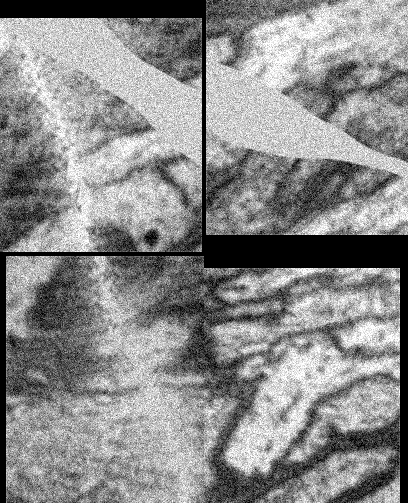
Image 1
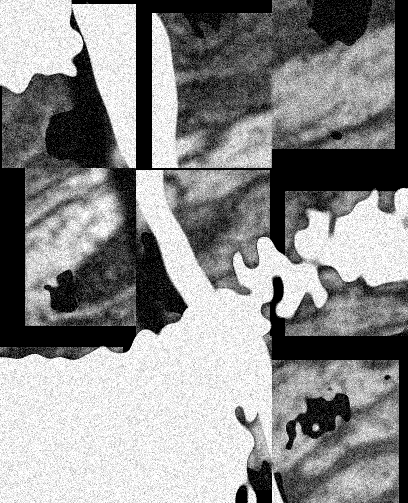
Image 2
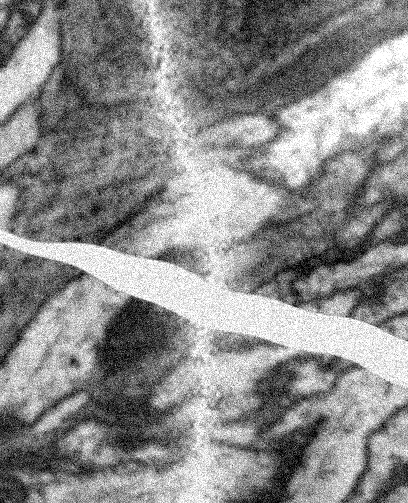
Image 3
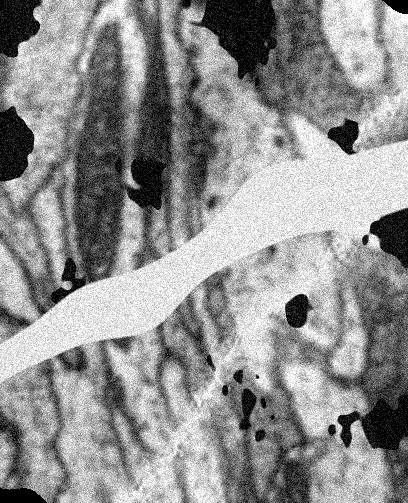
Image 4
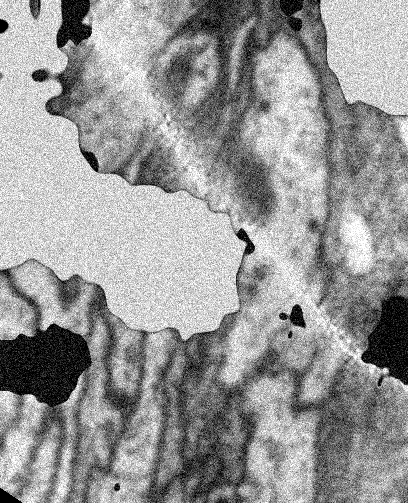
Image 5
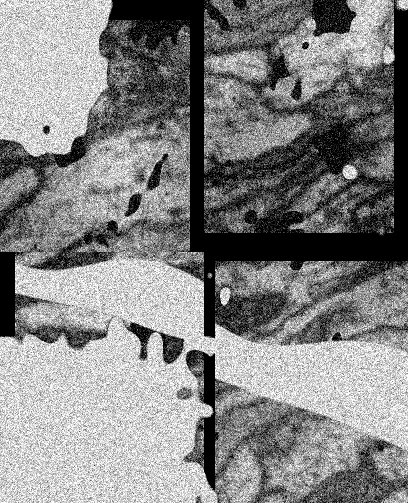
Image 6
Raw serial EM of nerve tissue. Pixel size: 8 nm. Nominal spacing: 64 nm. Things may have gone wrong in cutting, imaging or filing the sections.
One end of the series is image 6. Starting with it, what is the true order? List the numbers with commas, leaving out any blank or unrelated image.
6, 4, 5, 3, 1, 2

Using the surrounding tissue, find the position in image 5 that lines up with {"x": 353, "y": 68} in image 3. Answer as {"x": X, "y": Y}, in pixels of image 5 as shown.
{"x": 309, "y": 482}

